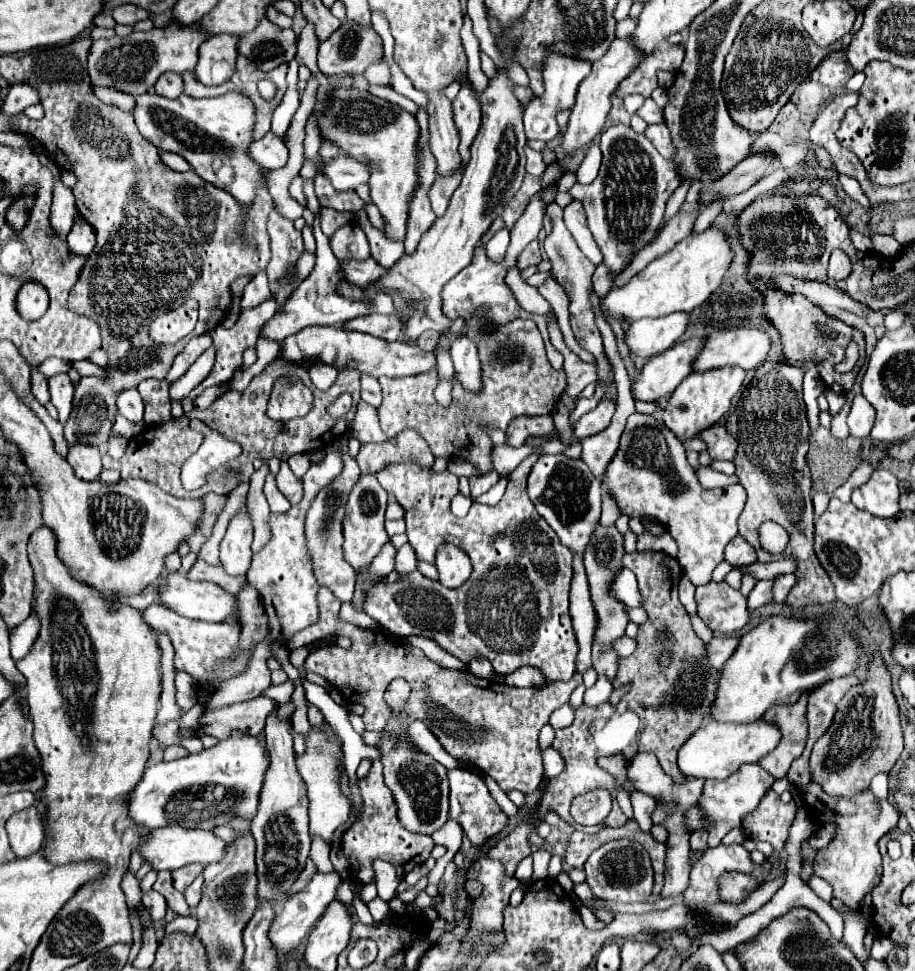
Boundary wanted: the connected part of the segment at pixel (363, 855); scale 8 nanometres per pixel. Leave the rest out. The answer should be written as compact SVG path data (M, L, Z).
M373 761L369 775L365 779L359 779L359 789L361 789L361 797L363 797L363 819L343 835L343 849L351 861L353 875L361 883L375 881L371 863L373 863L373 859L383 859L383 861L393 863L397 869L397 875L403 879L413 867L423 865L427 861L435 843L429 835L417 835L413 831L407 831L399 823L397 803L393 803L393 795L389 795L389 787L385 787L383 767L379 761Z

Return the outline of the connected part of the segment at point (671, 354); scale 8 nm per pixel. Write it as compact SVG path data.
M687 339L649 359L641 369L637 383L633 385L633 397L639 401L657 401L671 395L691 373L693 355L697 355L703 345L705 339Z

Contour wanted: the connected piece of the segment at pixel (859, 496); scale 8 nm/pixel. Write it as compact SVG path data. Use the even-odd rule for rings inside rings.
M877 468L870 479L857 487L851 495L851 503L877 517L893 517L899 513L899 487L897 477L882 468Z

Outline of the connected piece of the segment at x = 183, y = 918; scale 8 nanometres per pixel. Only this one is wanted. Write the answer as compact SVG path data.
M191 913L191 915L179 915L173 923L169 923L165 927L165 933L173 933L173 931L195 933L195 929L197 929L197 917L195 917L195 913Z

